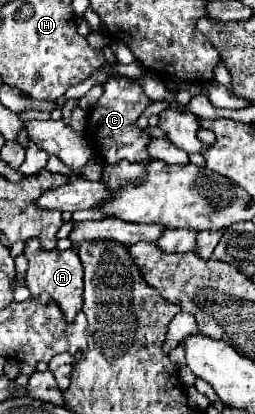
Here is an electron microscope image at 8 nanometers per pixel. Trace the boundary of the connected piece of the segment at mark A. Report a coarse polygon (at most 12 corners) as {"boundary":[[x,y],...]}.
{"boundary":[[25,244],[27,286],[49,294],[71,324],[83,308],[83,266],[73,248]]}

